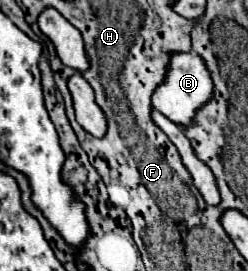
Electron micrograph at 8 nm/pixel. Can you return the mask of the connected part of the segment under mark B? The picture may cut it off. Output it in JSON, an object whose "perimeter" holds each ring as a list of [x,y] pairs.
{"perimeter":[[[181,52],[181,54],[171,54],[167,78],[155,90],[153,106],[171,122],[189,128],[191,124],[195,124],[195,112],[199,112],[199,108],[203,108],[203,104],[207,104],[213,94],[215,94],[215,84],[211,80],[211,74],[207,72],[207,64],[203,64],[203,58]]]}

